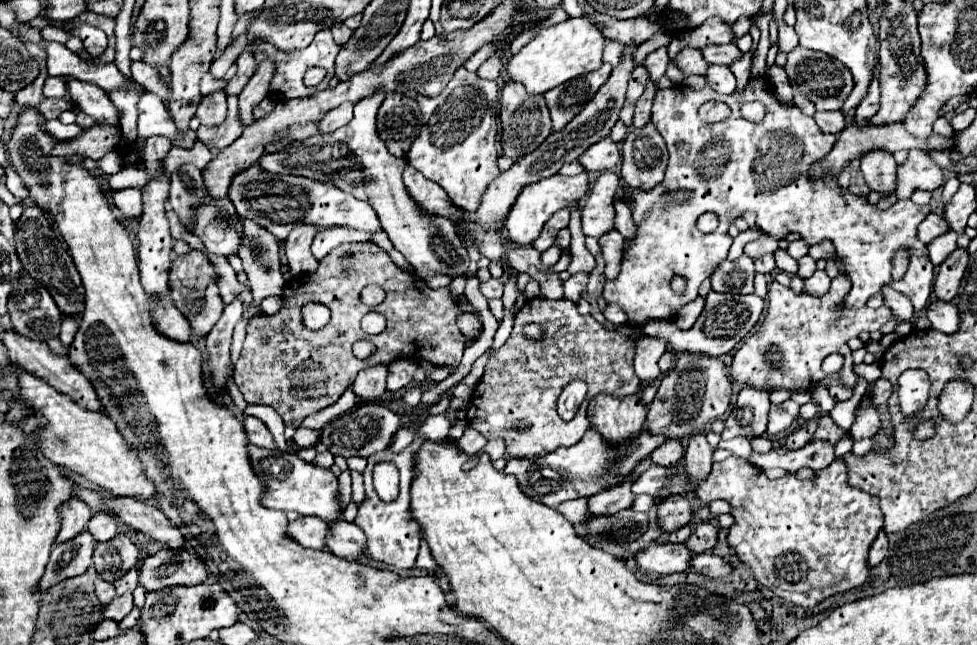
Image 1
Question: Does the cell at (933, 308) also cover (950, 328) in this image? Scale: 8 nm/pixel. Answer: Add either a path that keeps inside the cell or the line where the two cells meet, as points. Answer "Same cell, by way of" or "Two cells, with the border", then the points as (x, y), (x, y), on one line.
Same cell, by way of (945, 310)

